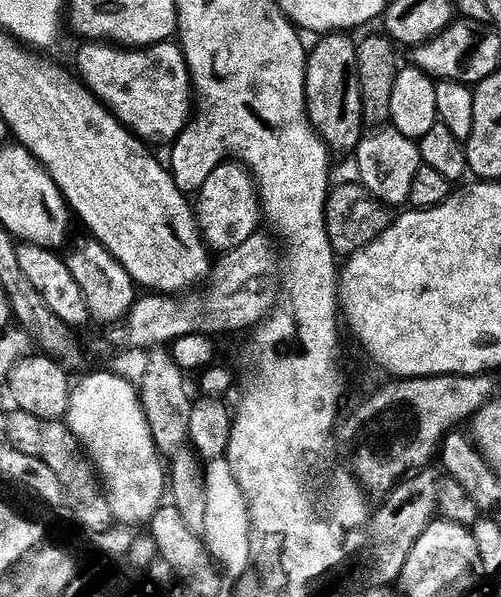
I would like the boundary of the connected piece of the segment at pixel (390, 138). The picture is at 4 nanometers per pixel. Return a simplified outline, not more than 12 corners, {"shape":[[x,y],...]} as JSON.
{"shape":[[383,124],[363,133],[357,181],[389,208],[409,203],[423,165],[415,139]]}

